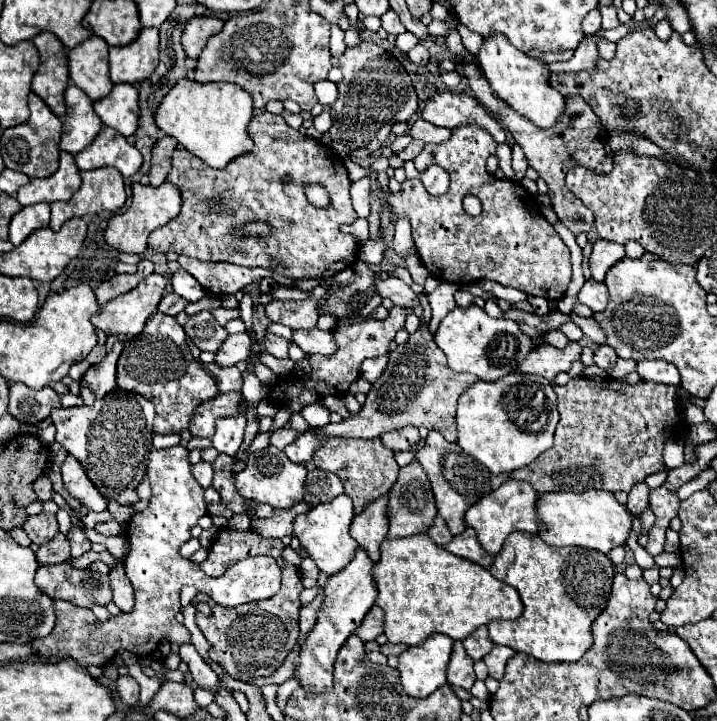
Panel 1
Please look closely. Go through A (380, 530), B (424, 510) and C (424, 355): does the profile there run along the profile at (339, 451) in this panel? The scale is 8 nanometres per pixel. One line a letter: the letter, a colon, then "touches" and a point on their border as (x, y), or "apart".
A: touches (370, 503)
B: touches (395, 482)
C: touches (348, 437)

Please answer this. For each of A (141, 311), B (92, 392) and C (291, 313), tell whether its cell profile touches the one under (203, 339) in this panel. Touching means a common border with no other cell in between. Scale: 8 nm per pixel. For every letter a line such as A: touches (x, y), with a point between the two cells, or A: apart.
A: apart
B: apart
C: apart

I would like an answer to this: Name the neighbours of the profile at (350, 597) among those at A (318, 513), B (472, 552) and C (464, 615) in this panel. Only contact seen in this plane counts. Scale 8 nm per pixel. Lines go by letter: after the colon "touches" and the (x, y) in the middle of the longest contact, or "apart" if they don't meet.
A: touches (346, 565)
B: apart
C: touches (374, 583)

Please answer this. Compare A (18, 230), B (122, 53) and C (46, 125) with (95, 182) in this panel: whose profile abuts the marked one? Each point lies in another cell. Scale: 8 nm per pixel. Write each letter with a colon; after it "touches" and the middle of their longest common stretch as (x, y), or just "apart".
A: touches (49, 214)
B: apart
C: apart

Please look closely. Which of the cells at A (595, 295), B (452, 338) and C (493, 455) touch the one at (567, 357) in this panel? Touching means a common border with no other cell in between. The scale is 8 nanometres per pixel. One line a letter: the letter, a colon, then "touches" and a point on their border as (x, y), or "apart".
A: apart
B: touches (524, 359)
C: touches (535, 375)

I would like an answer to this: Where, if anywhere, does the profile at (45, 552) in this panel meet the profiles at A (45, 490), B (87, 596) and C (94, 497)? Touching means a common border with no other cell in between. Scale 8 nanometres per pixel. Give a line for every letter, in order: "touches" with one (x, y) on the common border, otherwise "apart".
A: apart
B: touches (54, 564)
C: apart

